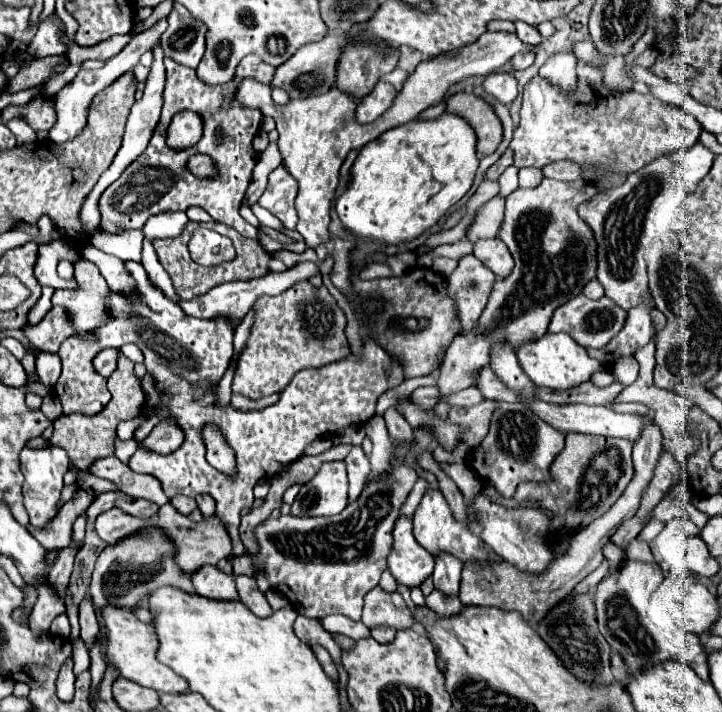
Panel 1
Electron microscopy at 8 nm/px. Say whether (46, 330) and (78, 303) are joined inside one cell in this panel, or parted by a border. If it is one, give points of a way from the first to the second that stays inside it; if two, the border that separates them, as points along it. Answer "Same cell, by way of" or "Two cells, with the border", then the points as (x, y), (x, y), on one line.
Two cells, with the border (53, 305), (65, 306), (67, 309), (69, 309), (69, 319), (71, 319), (73, 325), (81, 332)

